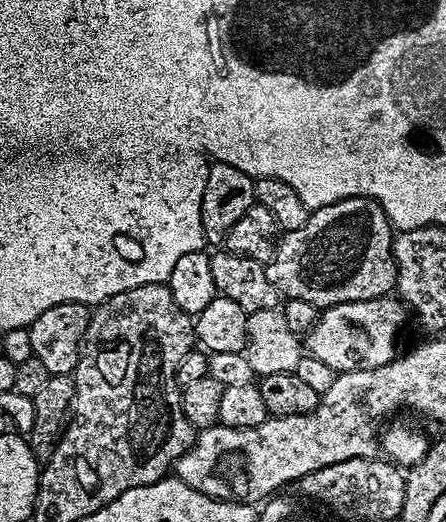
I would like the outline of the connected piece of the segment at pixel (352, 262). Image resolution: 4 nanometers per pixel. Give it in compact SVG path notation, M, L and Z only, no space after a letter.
M364 195L340 199L312 212L307 225L284 232L277 244L275 257L266 266L265 272L271 285L275 285L277 292L286 300L298 299L309 302L318 309L351 301L380 299L388 296L397 285L397 266L393 260L394 238L393 224L374 199L367 199Z

